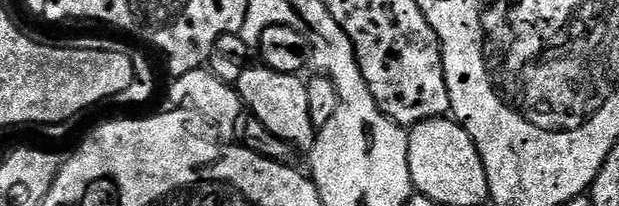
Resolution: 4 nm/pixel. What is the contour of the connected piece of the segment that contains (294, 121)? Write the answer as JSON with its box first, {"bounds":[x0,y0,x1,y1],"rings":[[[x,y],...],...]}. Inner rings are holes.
{"bounds":[234,64,318,152],"rings":[[[252,64],[242,72],[234,85],[240,93],[240,99],[244,101],[247,113],[255,121],[262,123],[290,148],[296,149],[297,146],[304,152],[311,151],[316,142],[318,127],[310,120],[310,99],[306,97],[308,84],[300,74],[274,72],[266,65]]]}

